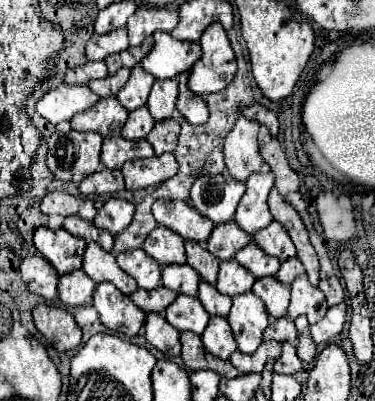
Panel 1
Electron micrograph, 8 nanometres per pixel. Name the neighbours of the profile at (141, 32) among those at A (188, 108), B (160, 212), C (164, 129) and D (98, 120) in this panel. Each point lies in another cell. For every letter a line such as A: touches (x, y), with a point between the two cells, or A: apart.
A: apart
B: apart
C: apart
D: apart

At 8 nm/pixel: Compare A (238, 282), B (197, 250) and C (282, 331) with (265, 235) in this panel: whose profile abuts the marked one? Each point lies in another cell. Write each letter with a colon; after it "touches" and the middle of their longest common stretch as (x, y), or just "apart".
A: apart
B: apart
C: apart

